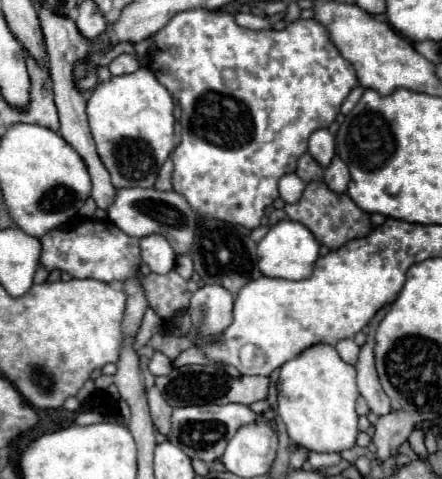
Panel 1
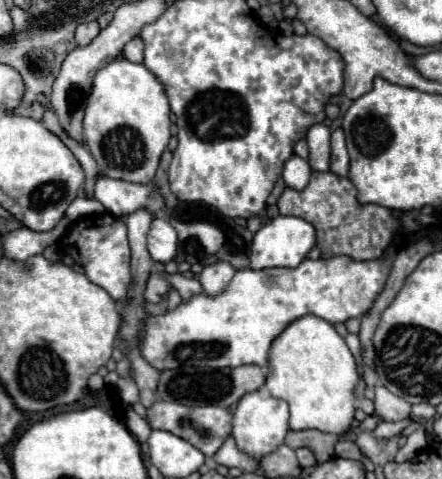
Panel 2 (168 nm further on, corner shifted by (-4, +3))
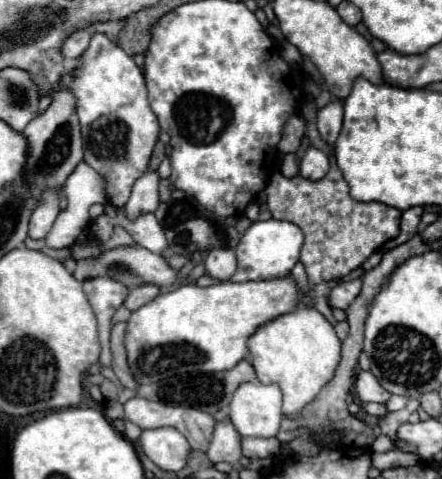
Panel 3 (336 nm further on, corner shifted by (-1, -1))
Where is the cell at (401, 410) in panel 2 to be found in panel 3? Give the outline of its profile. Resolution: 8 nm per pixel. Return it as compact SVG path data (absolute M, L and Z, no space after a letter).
M358 371L356 381L354 381L354 389L360 401L364 403L386 403L390 399L390 393L386 393L386 389L382 389L382 385L378 385L378 379L370 373L370 371Z

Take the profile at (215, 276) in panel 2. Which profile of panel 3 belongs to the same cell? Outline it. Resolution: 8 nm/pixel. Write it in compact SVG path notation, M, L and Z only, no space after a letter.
M210 249L204 259L206 273L220 281L226 281L236 271L236 257L232 249Z

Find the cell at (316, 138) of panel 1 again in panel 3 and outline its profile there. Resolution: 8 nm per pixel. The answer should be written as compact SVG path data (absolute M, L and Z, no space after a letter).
M308 147L302 161L300 161L300 175L310 179L310 181L318 181L328 173L328 157L324 151L316 149L316 147Z

